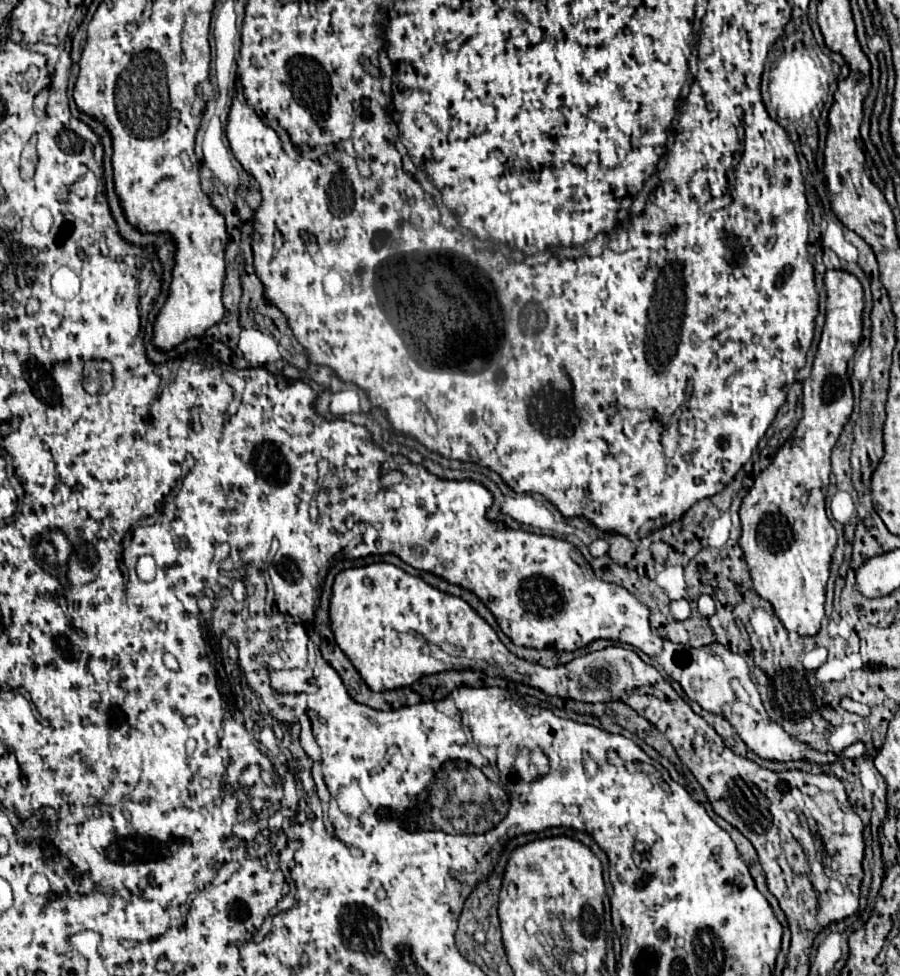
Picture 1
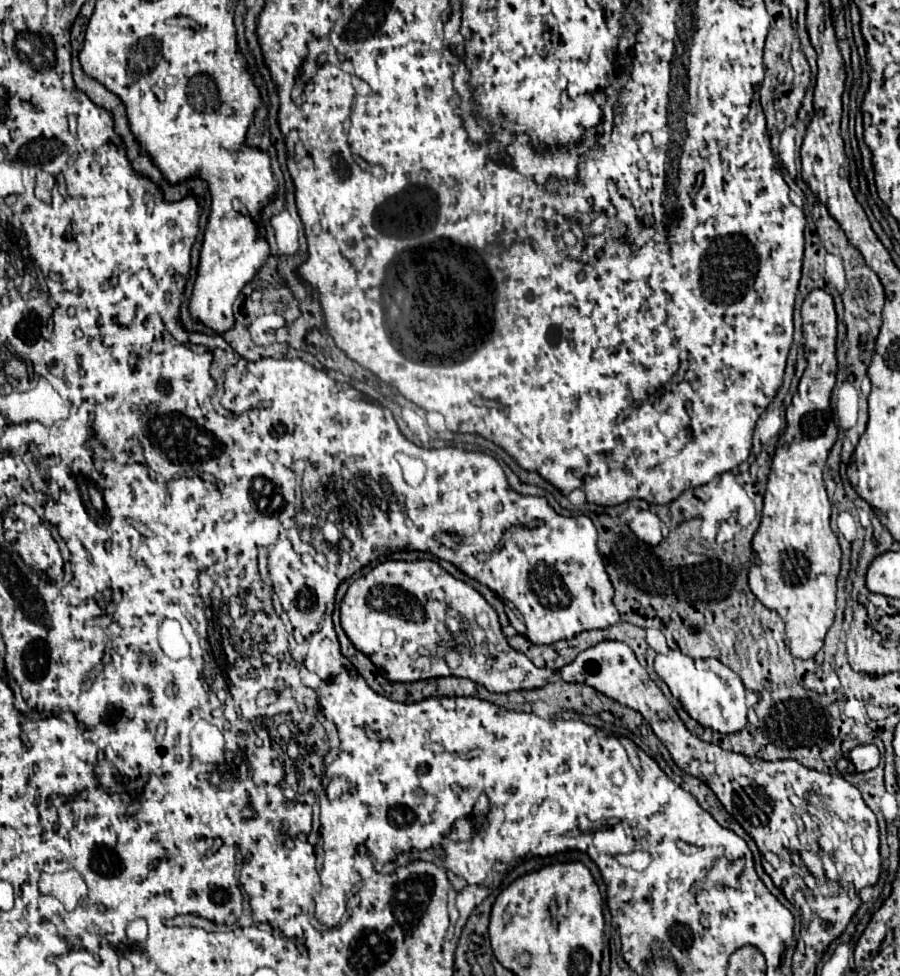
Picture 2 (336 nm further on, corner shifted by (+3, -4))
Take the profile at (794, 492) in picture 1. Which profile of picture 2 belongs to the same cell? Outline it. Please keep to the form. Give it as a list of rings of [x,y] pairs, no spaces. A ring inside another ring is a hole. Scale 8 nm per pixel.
[[[812,290],[802,304],[804,322],[804,356],[808,366],[800,378],[796,398],[786,410],[786,430],[778,438],[776,454],[772,458],[772,470],[768,476],[768,488],[764,494],[764,510],[760,528],[754,534],[754,564],[748,572],[750,590],[766,606],[774,608],[786,624],[786,634],[790,640],[790,652],[796,658],[812,658],[824,644],[828,628],[834,624],[836,612],[836,580],[840,574],[840,544],[830,528],[830,500],[826,496],[822,468],[826,464],[828,452],[838,438],[834,412],[830,408],[830,394],[836,384],[836,312],[832,296],[824,290]]]

